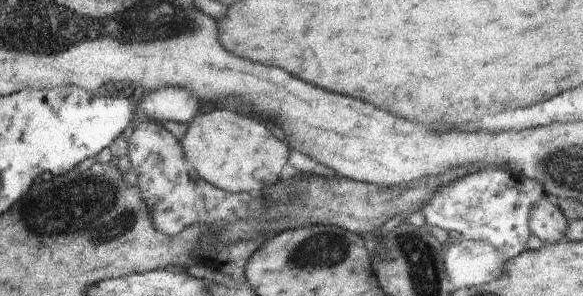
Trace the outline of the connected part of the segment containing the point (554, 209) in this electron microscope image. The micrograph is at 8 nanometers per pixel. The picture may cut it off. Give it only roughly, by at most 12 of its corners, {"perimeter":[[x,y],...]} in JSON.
{"perimeter":[[548,195],[530,210],[532,234],[565,239],[567,219]]}

